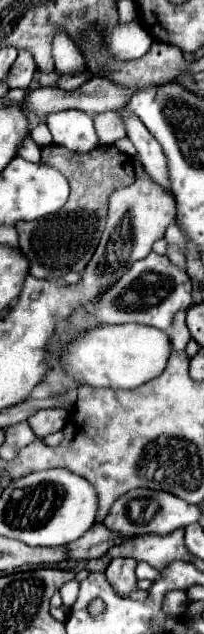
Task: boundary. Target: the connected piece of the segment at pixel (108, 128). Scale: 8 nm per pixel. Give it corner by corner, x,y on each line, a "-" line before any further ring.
119,112
97,114
93,120
95,120
95,130
97,130
100,145
110,145
110,141
117,141
125,136
125,126

